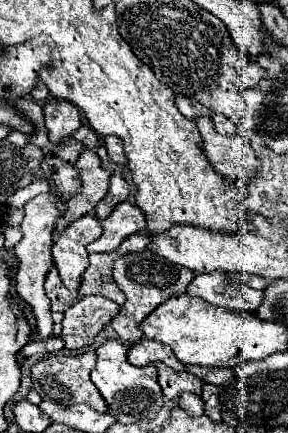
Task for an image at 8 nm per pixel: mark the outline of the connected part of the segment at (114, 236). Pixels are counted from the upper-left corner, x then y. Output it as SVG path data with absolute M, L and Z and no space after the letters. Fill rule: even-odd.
M120 202L114 212L102 220L102 228L102 236L96 242L88 244L88 252L114 252L124 238L146 228L146 218L138 206Z

